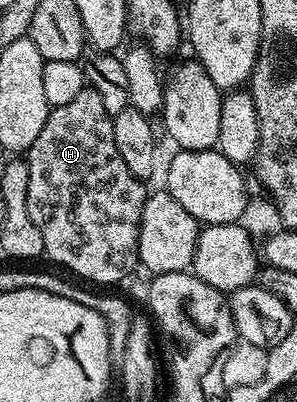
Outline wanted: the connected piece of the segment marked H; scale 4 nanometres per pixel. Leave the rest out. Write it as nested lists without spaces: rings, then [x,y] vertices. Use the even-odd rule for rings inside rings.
[[[91,88],[81,90],[68,104],[51,109],[40,136],[36,136],[36,144],[24,154],[28,164],[28,216],[32,216],[36,228],[40,228],[40,236],[44,236],[45,257],[79,274],[74,275],[79,279],[87,278],[82,280],[102,288],[113,287],[110,286],[113,282],[128,277],[130,269],[139,265],[140,216],[148,193],[147,183],[132,176],[128,164],[120,157],[116,139],[112,137],[113,123],[99,93]]]

